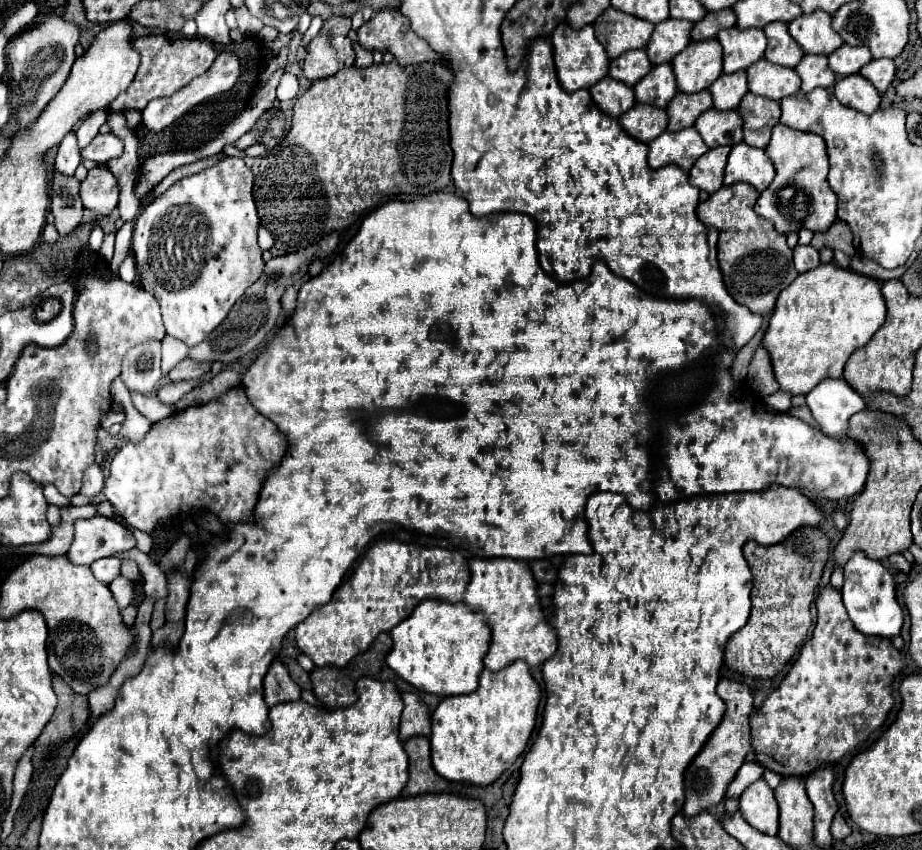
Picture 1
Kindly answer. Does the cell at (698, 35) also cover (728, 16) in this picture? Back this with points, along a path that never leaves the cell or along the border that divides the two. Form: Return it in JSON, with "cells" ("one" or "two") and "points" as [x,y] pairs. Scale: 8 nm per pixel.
{"cells":"one","points":[[698,27]]}

